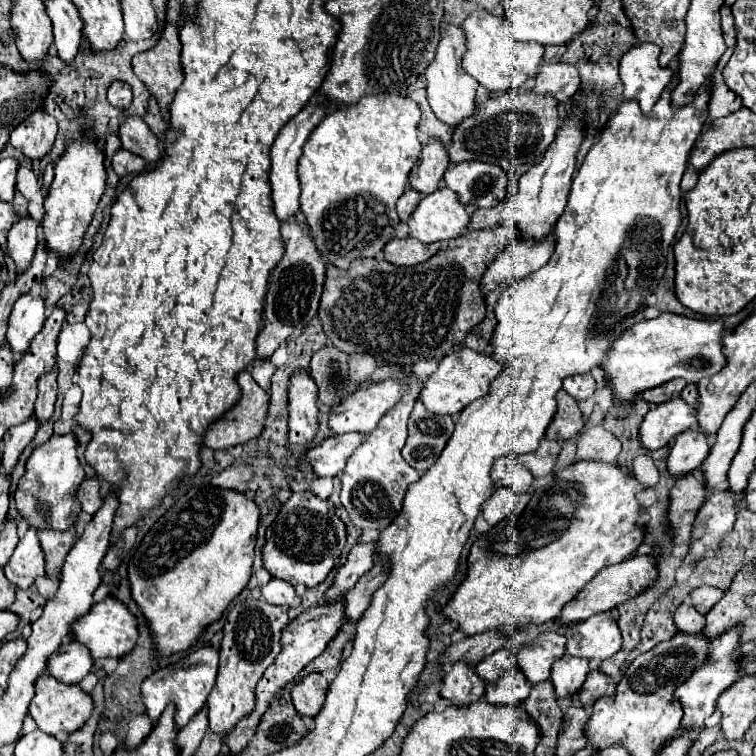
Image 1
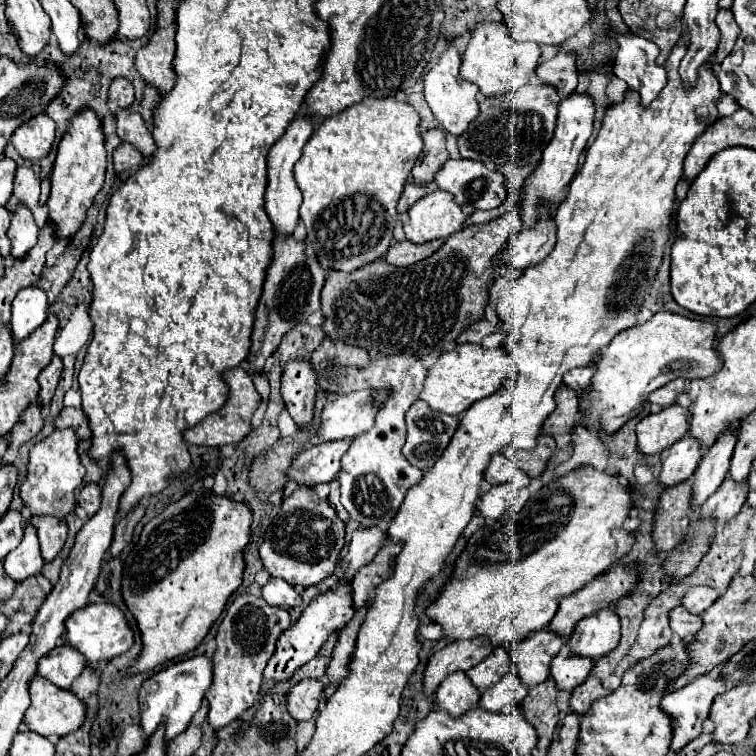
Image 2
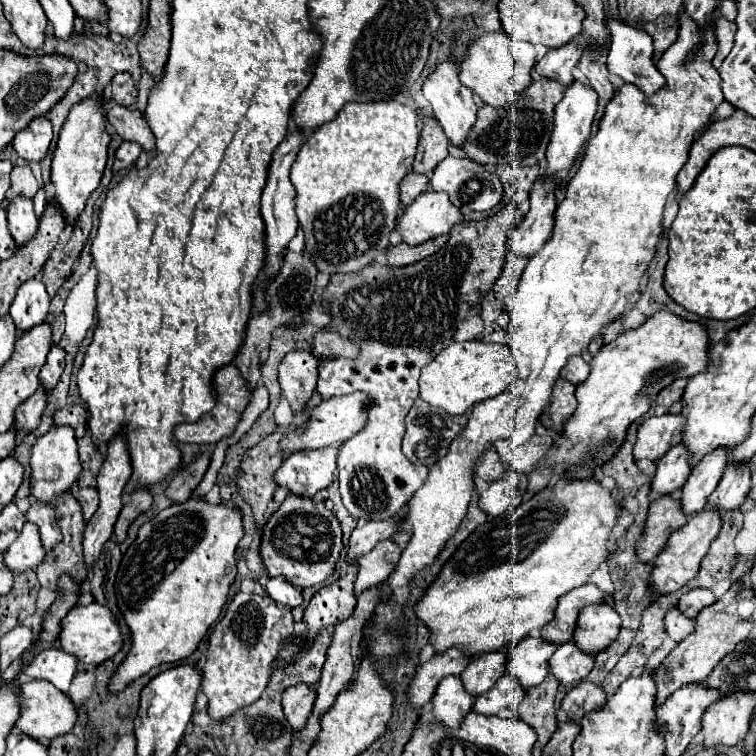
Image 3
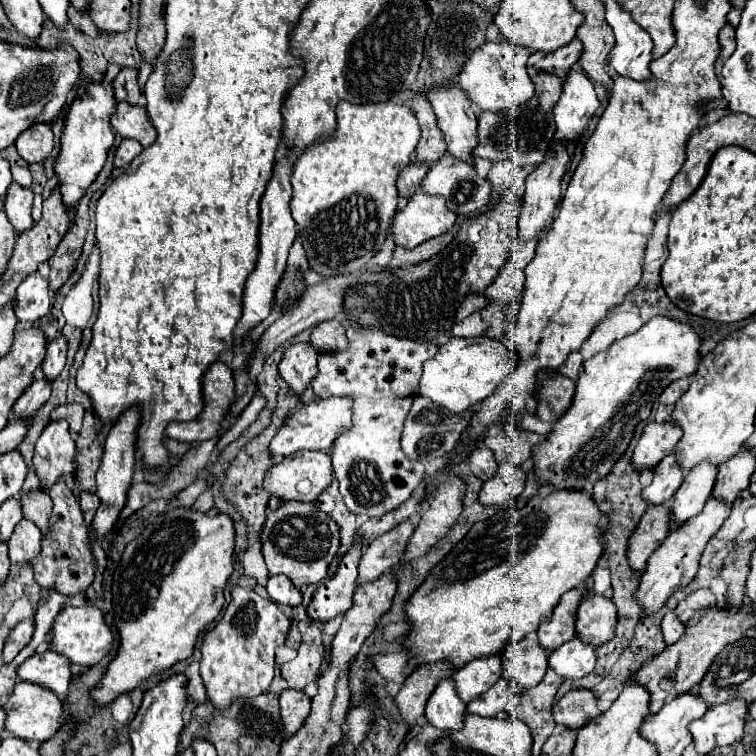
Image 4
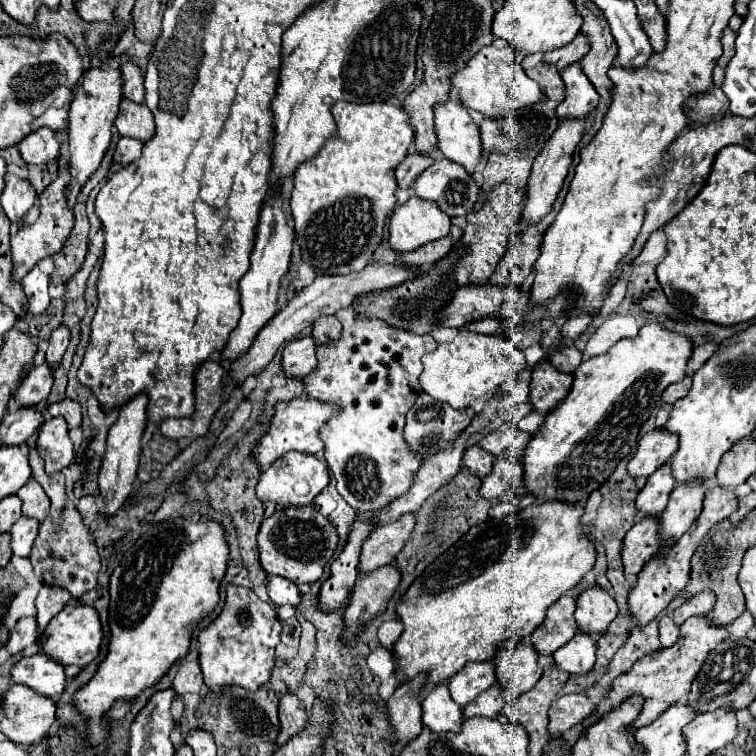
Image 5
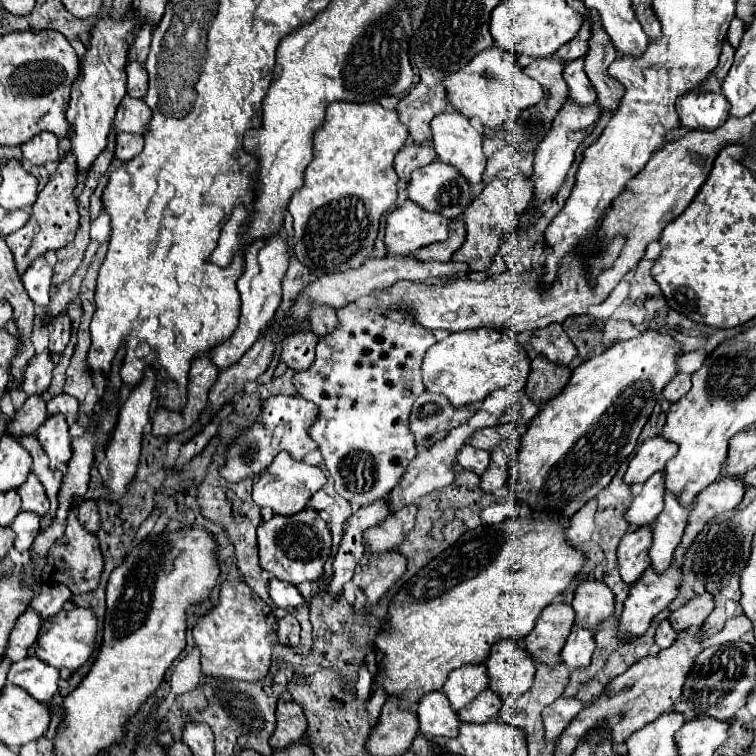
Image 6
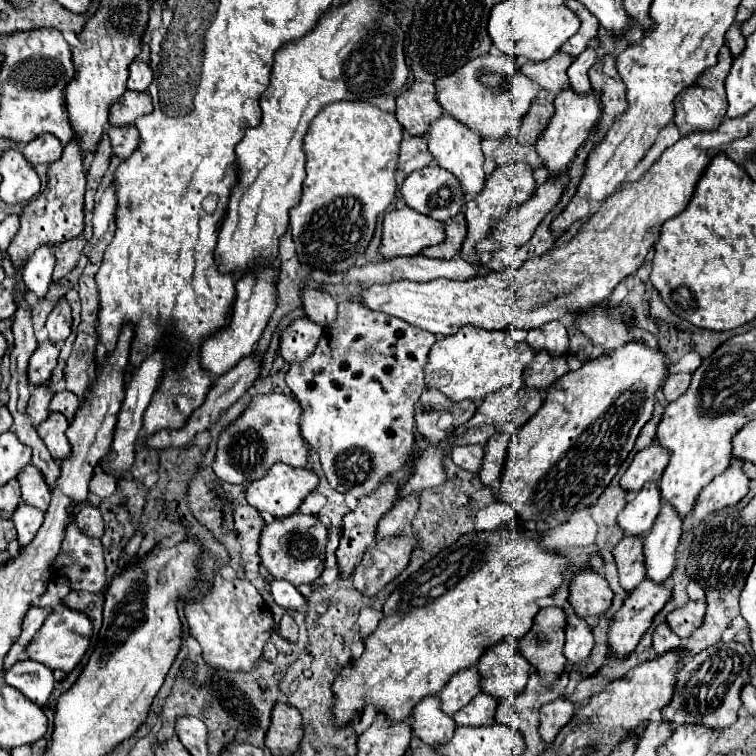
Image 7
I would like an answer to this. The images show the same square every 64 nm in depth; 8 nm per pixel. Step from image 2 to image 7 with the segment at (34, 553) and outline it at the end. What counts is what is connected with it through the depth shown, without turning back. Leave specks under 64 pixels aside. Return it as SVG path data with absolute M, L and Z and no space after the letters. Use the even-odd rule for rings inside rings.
M20 504L20 508L16 508L16 516L12 516L12 522L18 532L18 544L20 544L20 548L24 548L28 544L28 540L32 540L36 536L38 528L42 526L44 514L38 508Z

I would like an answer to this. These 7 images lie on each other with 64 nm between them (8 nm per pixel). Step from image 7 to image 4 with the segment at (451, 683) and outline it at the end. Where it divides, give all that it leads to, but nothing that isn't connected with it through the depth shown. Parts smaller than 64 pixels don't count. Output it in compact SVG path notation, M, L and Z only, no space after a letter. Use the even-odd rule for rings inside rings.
M496 654L472 660L452 674L456 690L460 698L464 698L464 702L482 696L488 688L492 688L492 684L496 684L500 676L502 676L502 658Z

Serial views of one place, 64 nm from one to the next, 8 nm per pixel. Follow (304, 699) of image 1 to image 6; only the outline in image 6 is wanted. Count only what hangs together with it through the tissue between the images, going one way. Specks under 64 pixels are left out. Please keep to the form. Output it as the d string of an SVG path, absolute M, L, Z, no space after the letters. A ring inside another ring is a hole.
M280 698L276 714L278 714L276 716L278 726L276 726L276 732L270 740L270 744L274 750L282 750L282 748L290 746L292 742L300 740L306 734L308 724L306 724L306 716L304 716L300 704L296 704L292 700Z

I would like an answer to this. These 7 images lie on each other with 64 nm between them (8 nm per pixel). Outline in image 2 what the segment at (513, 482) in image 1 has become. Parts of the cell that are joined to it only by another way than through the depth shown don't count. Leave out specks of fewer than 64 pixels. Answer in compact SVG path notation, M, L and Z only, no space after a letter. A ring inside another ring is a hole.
M502 452L492 456L490 466L486 468L484 480L492 486L504 483L513 484L513 487L518 490L526 488L530 484L530 476L526 472L522 472L520 468L516 468Z

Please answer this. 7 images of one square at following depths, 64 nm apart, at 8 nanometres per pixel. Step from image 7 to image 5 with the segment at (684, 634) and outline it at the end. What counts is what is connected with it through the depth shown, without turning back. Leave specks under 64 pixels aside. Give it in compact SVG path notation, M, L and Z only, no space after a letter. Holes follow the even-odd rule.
M702 590L698 594L694 594L692 598L688 598L680 608L674 610L672 618L674 622L680 626L684 624L684 620L688 620L690 616L698 616L698 614L708 614L716 604L716 594L712 590Z

